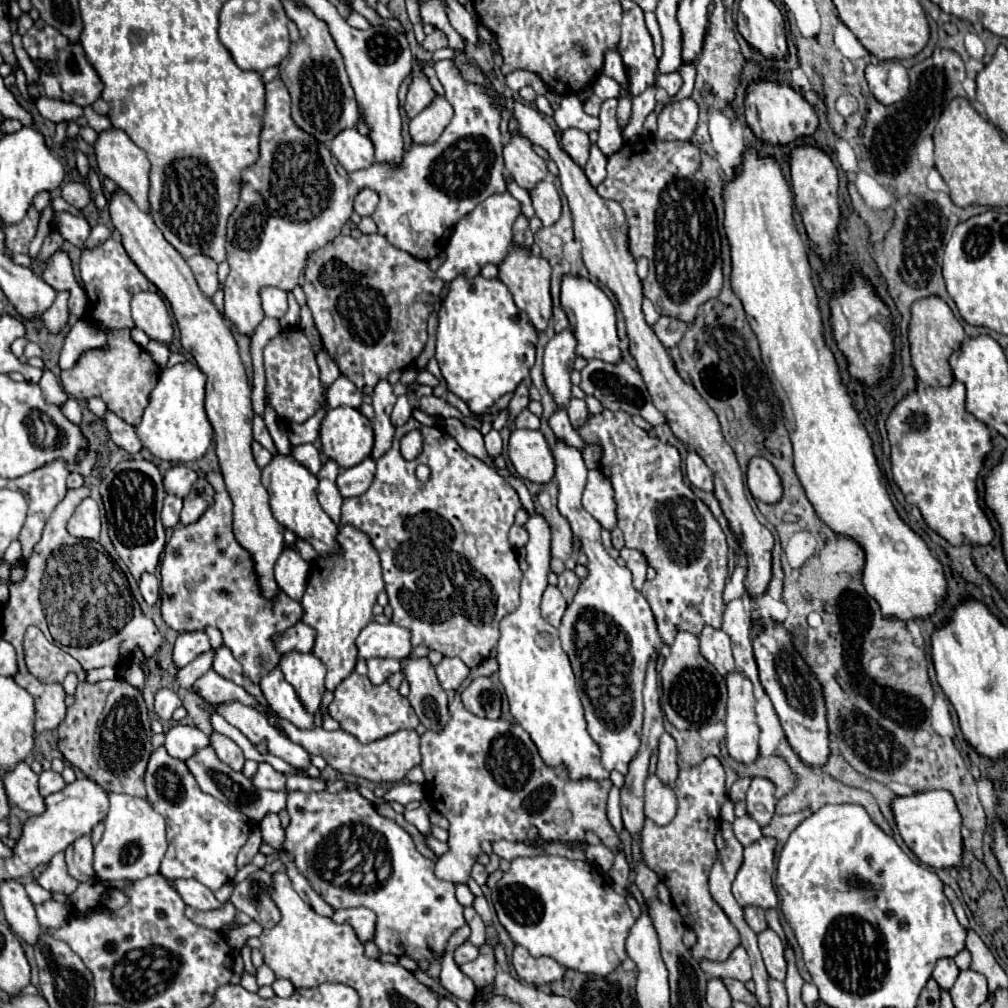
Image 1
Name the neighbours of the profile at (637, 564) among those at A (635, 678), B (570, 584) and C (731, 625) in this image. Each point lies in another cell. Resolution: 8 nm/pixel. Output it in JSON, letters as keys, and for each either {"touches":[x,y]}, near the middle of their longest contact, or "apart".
{"A":{"touches":[632,578]},"B":"apart","C":"apart"}

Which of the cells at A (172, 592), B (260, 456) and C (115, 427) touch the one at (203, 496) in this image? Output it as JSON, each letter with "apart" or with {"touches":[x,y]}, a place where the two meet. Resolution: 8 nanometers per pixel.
{"A":{"touches":[208,507]},"B":"apart","C":"apart"}

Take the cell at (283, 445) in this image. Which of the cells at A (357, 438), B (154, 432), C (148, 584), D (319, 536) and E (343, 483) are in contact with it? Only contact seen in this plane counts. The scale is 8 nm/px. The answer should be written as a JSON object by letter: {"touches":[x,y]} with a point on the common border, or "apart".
{"A":"apart","B":"apart","C":"apart","D":{"touches":[283,455]},"E":"apart"}

